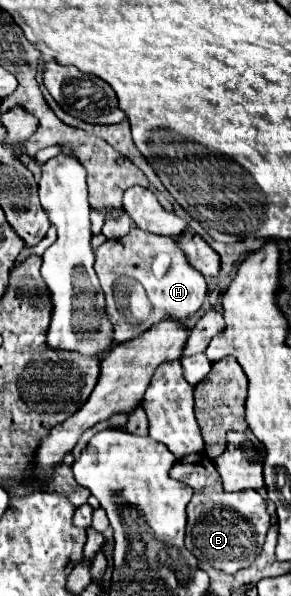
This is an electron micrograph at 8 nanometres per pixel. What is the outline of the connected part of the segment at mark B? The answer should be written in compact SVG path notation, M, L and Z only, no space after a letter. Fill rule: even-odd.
M193 454L177 460L169 470L169 476L181 480L193 488L193 498L187 510L187 550L193 552L201 562L211 562L217 570L227 574L235 574L241 570L241 562L245 552L251 548L251 540L265 540L269 530L269 512L265 498L255 490L245 492L225 492L221 484L221 476L215 470L215 464L207 454Z

